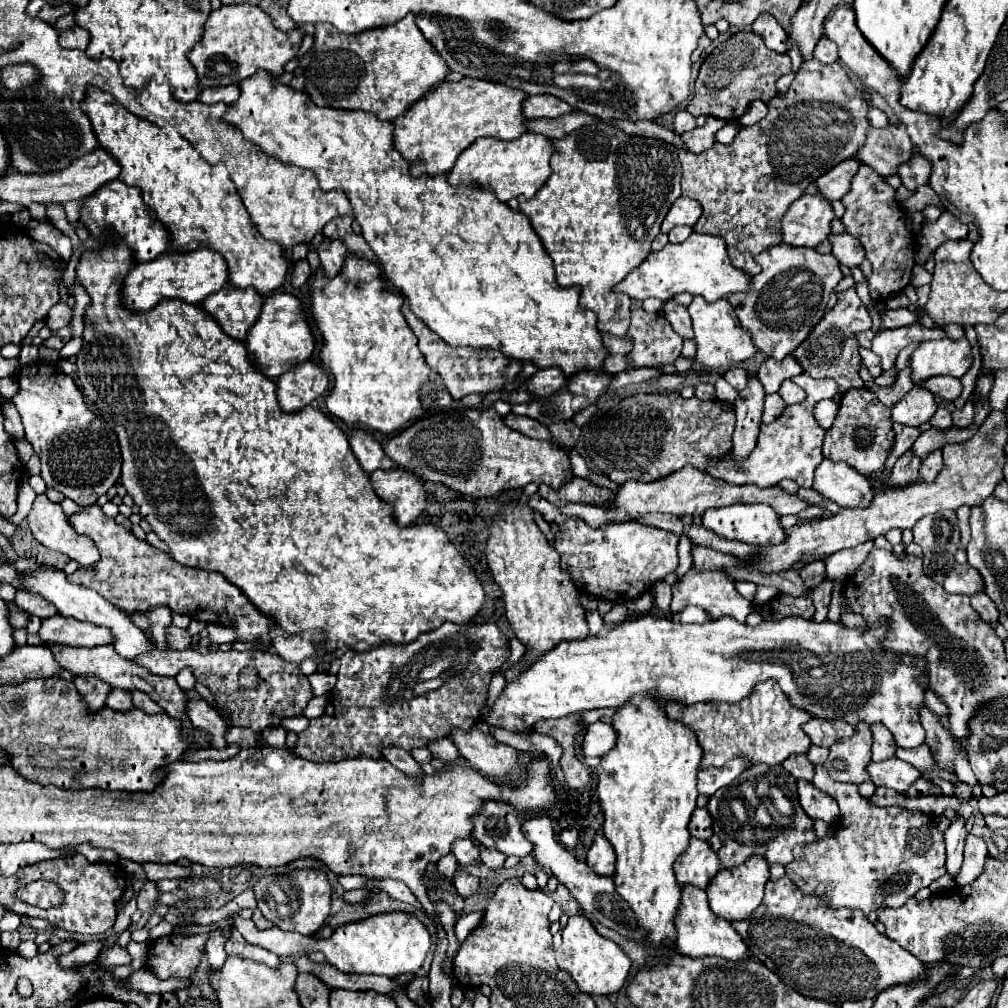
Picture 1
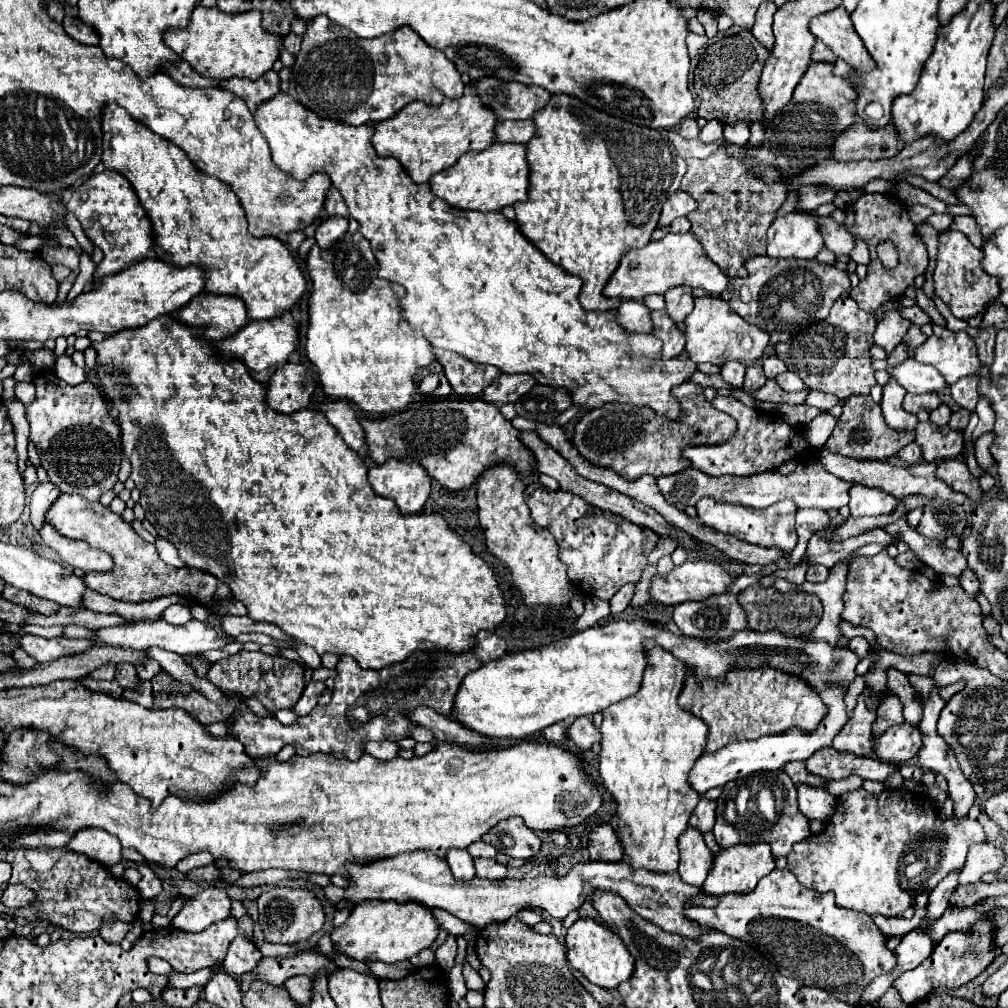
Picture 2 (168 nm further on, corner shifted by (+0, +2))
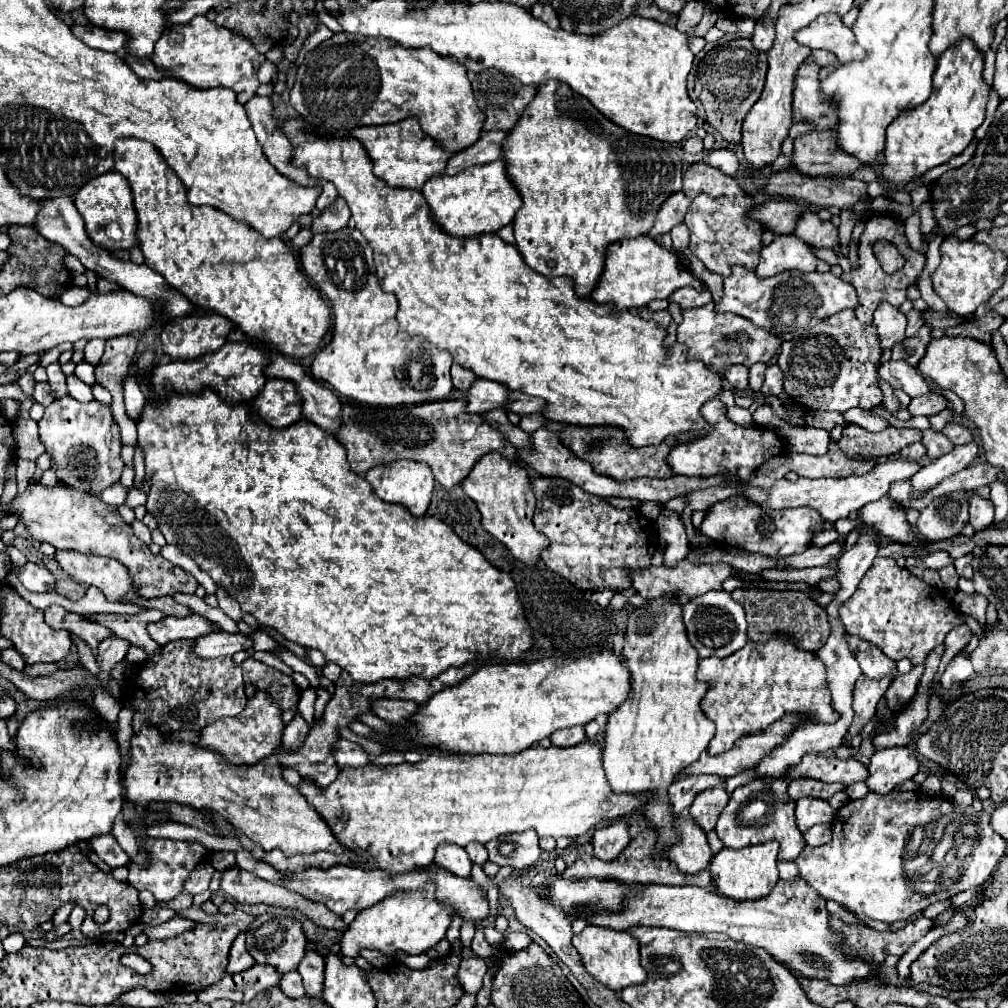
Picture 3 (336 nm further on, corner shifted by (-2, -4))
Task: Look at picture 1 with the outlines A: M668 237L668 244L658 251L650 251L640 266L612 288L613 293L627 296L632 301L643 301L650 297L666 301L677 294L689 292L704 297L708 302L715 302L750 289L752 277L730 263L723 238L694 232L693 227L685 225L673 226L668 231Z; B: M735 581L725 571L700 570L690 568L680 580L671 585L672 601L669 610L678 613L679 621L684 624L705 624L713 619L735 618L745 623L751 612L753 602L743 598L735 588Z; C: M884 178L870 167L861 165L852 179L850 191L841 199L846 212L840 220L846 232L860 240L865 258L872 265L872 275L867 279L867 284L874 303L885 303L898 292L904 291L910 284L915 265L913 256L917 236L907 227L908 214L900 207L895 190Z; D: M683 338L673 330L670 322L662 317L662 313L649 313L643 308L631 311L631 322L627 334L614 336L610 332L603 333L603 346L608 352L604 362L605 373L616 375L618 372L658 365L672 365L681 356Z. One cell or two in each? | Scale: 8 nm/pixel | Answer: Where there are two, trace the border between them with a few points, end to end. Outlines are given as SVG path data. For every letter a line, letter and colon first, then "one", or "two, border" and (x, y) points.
A: two, border (692, 230), (681, 241), (668, 241)
B: two, border (678, 613), (686, 605), (694, 604), (701, 607), (712, 619)
C: one
D: two, border (627, 334), (632, 341), (627, 357), (633, 366)

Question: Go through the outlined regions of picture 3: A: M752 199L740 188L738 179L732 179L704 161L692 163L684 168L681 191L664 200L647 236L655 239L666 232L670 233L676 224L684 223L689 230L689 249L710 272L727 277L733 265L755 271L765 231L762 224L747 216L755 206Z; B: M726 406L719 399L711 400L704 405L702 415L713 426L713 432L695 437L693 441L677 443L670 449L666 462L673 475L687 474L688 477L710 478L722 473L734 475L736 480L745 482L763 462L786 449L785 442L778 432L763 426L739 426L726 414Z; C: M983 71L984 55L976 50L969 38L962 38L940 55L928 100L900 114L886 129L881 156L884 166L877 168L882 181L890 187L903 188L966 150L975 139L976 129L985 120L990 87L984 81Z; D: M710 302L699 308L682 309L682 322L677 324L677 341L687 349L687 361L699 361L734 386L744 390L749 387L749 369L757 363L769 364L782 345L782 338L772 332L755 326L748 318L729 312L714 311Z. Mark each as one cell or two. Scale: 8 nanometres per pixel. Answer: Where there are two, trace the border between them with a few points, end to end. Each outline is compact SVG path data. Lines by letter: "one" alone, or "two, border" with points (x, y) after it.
A: two, border (681, 191), (690, 201), (687, 212), (683, 216), (683, 222)
B: one
C: one
D: two, border (748, 369), (745, 365), (733, 364), (725, 369), (722, 372), (723, 374)

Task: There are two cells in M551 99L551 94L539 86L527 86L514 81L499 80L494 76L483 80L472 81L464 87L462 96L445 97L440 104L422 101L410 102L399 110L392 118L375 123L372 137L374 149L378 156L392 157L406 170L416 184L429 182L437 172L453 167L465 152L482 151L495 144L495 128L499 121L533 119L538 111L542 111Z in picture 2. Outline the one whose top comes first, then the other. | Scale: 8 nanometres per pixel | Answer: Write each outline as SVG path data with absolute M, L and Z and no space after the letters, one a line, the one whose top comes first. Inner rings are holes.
M494 76L472 81L479 99L498 115L499 121L533 119L551 99L551 94L539 86L527 86Z
M473 84L464 87L462 96L445 97L440 104L426 103L422 101L410 102L406 107L399 110L392 118L375 123L375 133L372 137L374 149L378 156L392 157L406 170L410 178L416 184L429 182L437 172L445 171L453 167L458 159L461 159L465 152L482 151L495 144L495 128L499 124L498 115L487 108L486 104L479 99Z

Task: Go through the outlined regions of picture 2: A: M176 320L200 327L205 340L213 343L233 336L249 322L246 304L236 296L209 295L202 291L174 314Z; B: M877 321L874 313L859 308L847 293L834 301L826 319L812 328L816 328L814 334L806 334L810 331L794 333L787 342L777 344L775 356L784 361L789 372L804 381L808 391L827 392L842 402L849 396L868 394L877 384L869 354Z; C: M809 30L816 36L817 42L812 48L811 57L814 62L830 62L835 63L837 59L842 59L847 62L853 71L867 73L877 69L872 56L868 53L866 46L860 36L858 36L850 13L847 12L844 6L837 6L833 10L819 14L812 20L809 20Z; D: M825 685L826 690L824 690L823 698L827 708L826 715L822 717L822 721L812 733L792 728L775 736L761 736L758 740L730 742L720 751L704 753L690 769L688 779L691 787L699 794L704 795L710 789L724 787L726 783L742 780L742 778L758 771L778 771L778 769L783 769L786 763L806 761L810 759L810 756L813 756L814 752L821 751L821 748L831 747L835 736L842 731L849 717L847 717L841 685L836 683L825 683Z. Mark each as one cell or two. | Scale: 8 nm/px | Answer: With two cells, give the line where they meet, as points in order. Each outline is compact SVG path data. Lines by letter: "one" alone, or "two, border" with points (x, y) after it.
A: one
B: one
C: two, border (817, 40), (820, 39), (838, 58)
D: one

